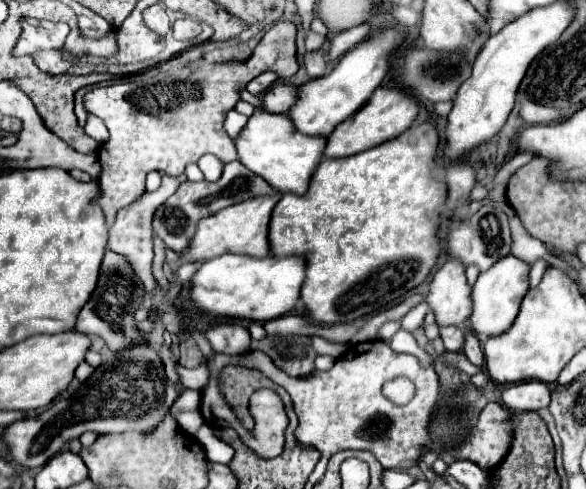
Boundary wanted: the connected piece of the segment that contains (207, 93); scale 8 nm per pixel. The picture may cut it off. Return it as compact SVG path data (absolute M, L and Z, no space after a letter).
M278 21L244 63L230 61L220 65L174 67L146 81L116 83L90 91L86 95L86 111L100 117L110 131L110 139L98 153L102 177L98 175L96 197L96 205L106 215L106 225L110 227L116 213L134 203L146 191L144 181L150 171L180 175L186 165L196 163L206 153L216 155L222 163L238 159L234 141L222 127L224 117L234 109L240 91L266 71L274 71L282 79L292 77L298 71L294 23Z

